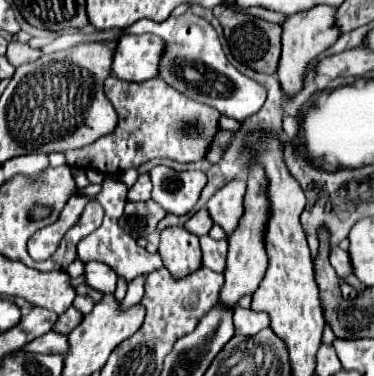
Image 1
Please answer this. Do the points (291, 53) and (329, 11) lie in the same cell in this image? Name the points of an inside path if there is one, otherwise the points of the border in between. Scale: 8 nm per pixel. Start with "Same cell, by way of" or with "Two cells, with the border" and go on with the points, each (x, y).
Same cell, by way of (307, 37)

